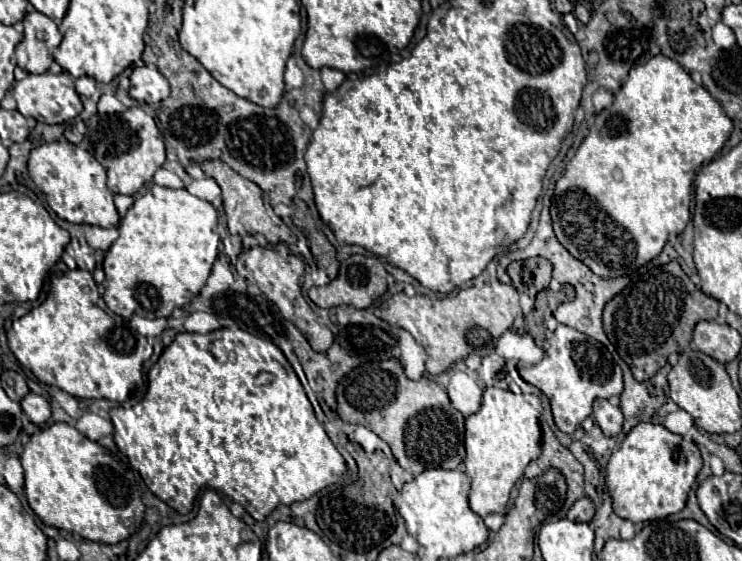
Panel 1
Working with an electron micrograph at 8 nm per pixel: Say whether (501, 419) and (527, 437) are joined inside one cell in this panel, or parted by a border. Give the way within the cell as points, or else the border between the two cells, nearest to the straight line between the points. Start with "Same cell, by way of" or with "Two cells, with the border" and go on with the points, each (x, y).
Same cell, by way of (514, 428)

